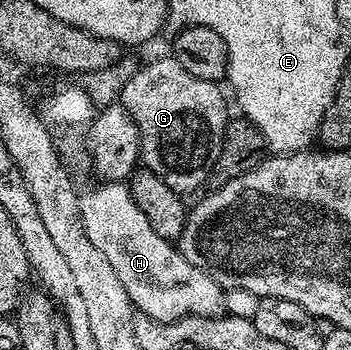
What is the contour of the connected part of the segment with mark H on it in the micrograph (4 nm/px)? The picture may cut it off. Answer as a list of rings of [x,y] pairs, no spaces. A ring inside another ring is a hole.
[[[101,181],[98,184],[98,187],[93,187],[90,191],[80,192],[83,229],[87,229],[91,245],[95,245],[95,249],[99,249],[99,253],[103,253],[103,257],[111,264],[111,269],[115,269],[116,275],[119,276],[120,290],[131,297],[136,310],[148,319],[160,323],[179,321],[188,315],[219,317],[226,314],[226,288],[215,282],[203,269],[191,265],[191,261],[187,261],[187,257],[183,257],[183,253],[170,240],[159,237],[159,233],[151,229],[151,221],[147,221],[143,209],[135,205],[128,186],[124,182]]]

